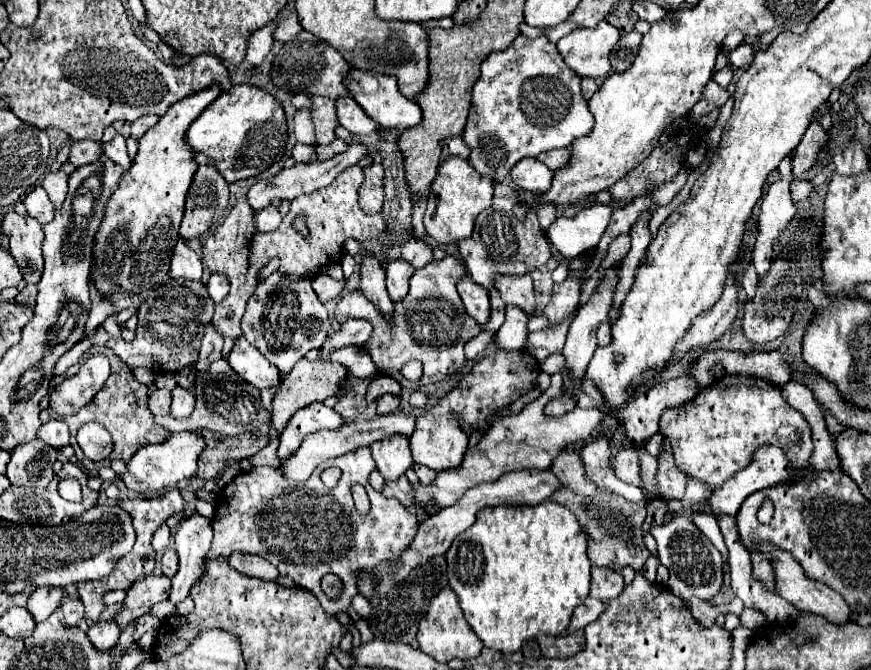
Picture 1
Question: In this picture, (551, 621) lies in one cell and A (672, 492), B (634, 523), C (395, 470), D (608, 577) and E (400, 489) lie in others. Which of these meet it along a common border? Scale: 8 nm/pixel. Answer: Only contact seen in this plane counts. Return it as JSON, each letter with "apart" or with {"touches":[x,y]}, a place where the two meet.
{"A":"apart","B":{"touches":[579,526]},"C":"apart","D":{"touches":[590,580]},"E":"apart"}

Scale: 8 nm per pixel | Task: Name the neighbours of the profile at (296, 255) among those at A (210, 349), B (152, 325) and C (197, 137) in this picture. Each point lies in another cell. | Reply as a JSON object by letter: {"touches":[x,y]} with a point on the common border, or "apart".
{"A":{"touches":[217,330]},"B":{"touches":[212,314]},"C":"apart"}

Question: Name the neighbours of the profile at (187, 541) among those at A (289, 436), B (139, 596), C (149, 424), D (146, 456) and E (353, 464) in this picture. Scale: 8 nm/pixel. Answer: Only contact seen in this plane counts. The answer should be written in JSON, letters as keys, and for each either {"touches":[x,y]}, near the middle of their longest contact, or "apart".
{"A":"apart","B":{"touches":[169,589]},"C":"apart","D":"apart","E":{"touches":[211,540]}}

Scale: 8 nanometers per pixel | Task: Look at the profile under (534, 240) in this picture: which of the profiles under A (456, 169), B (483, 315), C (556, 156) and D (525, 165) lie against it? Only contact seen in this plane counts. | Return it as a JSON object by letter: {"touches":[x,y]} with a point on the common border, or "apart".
{"A":{"touches":[479,214]},"B":{"touches":[478,284]},"C":"apart","D":{"touches":[513,186]}}

